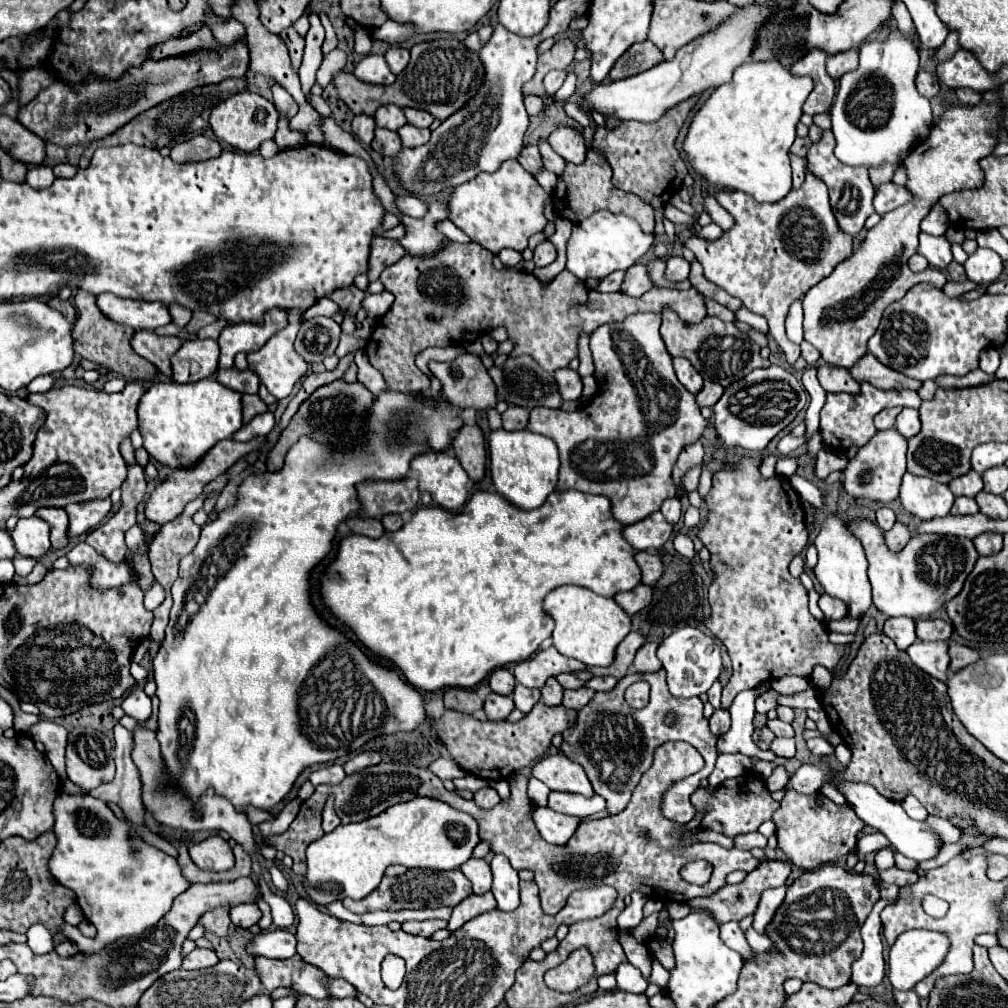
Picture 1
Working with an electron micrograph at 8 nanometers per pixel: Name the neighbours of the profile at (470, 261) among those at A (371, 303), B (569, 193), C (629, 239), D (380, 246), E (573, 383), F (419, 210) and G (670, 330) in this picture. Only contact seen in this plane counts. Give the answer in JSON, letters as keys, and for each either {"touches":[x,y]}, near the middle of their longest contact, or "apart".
{"A":{"touches":[391,303]},"B":"apart","C":{"touches":[573,274]},"D":{"touches":[389,265]},"E":{"touches":[560,368]},"F":"apart","G":{"touches":[679,316]}}

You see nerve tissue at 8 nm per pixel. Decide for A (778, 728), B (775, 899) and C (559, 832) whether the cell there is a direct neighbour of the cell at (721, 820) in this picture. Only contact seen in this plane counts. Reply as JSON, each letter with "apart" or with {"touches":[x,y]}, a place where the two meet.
{"A":"apart","B":"apart","C":"apart"}

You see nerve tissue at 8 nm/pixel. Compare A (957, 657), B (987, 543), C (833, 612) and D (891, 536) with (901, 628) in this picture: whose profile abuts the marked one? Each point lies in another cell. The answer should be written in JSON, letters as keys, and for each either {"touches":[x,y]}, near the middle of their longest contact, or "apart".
{"A":"apart","B":"apart","C":"apart","D":"apart"}

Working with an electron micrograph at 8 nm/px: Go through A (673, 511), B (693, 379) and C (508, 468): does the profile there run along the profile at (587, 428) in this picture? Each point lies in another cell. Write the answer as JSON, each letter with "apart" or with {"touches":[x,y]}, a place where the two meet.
{"A":{"touches":[665,499]},"B":{"touches":[679,380]},"C":{"touches":[557,448]}}

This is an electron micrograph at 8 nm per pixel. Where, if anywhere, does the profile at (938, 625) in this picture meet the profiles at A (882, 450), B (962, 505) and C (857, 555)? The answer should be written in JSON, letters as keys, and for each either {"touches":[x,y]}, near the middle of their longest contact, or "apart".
{"A":"apart","B":"apart","C":"apart"}

